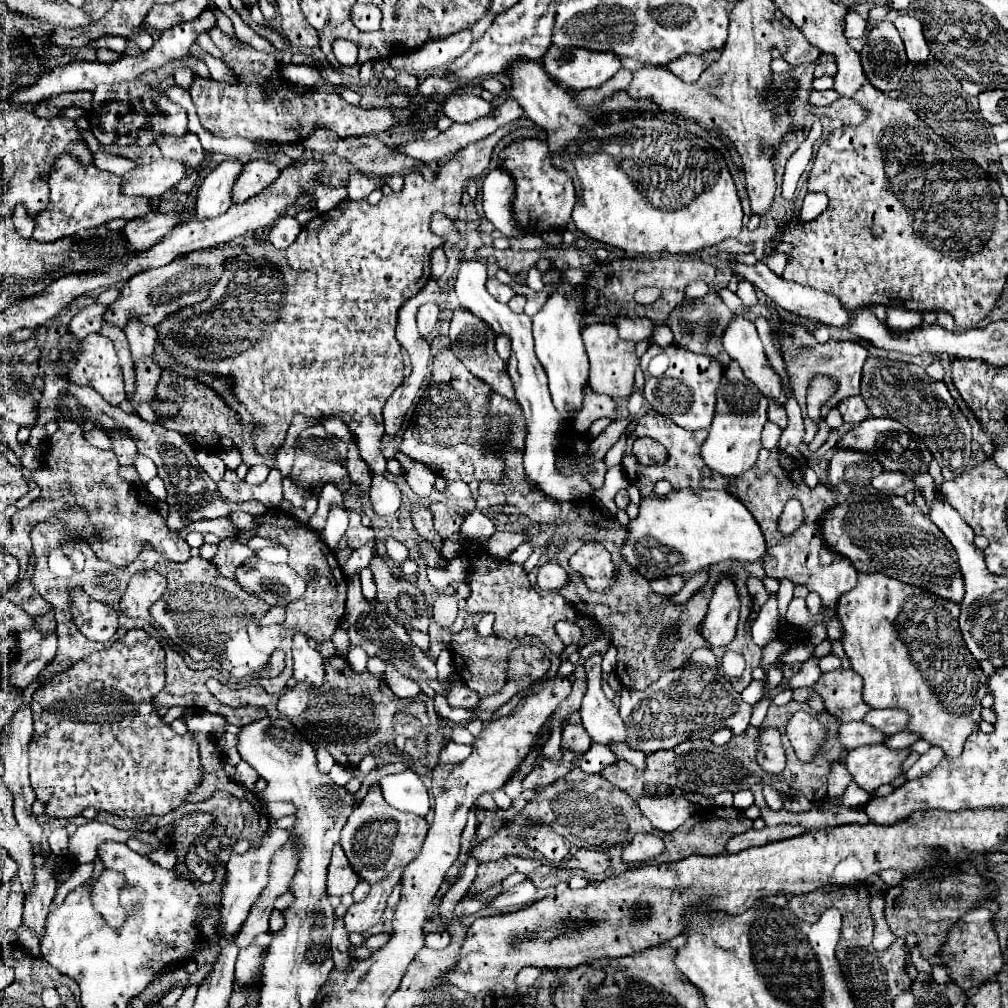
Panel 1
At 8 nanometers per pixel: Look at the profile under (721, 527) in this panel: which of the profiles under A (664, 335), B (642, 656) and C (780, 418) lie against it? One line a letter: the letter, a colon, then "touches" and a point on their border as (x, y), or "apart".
A: apart
B: touches (638, 572)
C: apart

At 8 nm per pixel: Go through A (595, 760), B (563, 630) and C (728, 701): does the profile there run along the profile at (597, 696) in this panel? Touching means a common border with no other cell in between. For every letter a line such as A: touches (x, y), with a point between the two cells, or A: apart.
A: touches (599, 743)
B: apart
C: touches (622, 721)

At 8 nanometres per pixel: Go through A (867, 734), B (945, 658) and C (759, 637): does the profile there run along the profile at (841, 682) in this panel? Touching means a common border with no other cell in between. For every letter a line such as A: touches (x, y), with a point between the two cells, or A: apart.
A: touches (852, 721)
B: touches (862, 687)
C: apart

